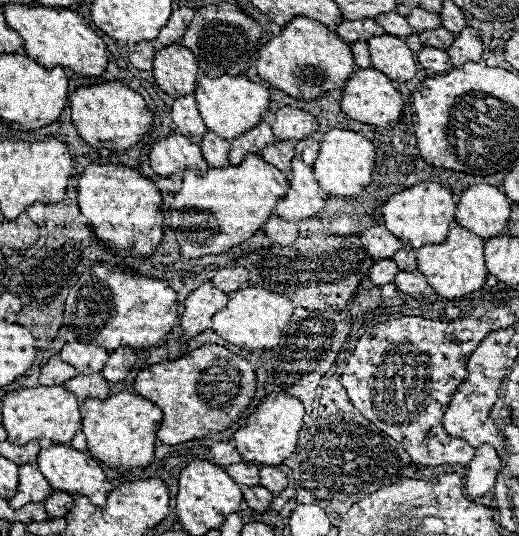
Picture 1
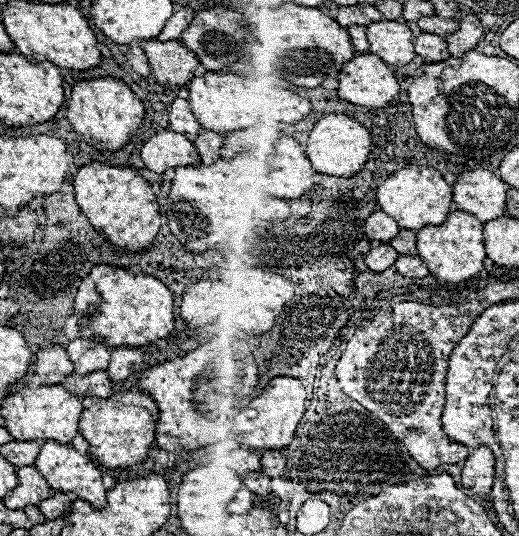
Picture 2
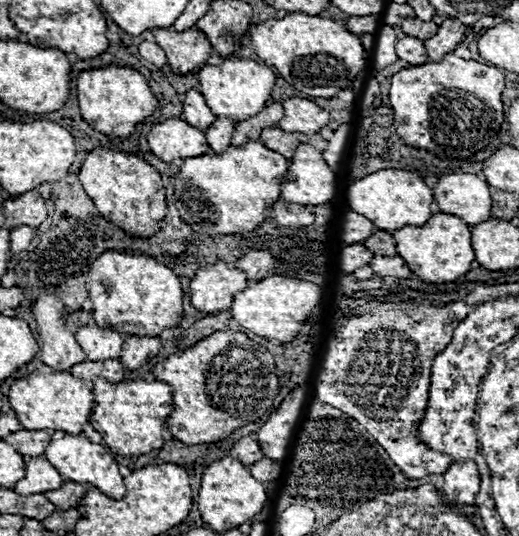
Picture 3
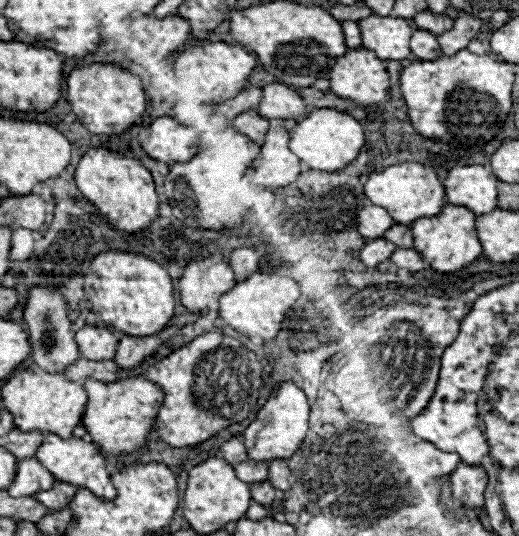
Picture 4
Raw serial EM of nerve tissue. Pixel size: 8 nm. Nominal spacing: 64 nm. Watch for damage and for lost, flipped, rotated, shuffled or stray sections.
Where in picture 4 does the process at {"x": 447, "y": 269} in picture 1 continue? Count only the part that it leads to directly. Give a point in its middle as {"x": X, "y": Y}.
{"x": 449, "y": 241}

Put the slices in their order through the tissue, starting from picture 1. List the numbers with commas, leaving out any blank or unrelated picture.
1, 2, 3, 4

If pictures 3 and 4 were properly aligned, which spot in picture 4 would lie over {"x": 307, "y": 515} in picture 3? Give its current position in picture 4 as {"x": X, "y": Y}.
{"x": 328, "y": 525}

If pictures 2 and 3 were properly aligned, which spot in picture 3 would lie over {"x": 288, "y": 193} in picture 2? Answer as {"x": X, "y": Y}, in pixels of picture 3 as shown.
{"x": 317, "y": 207}

